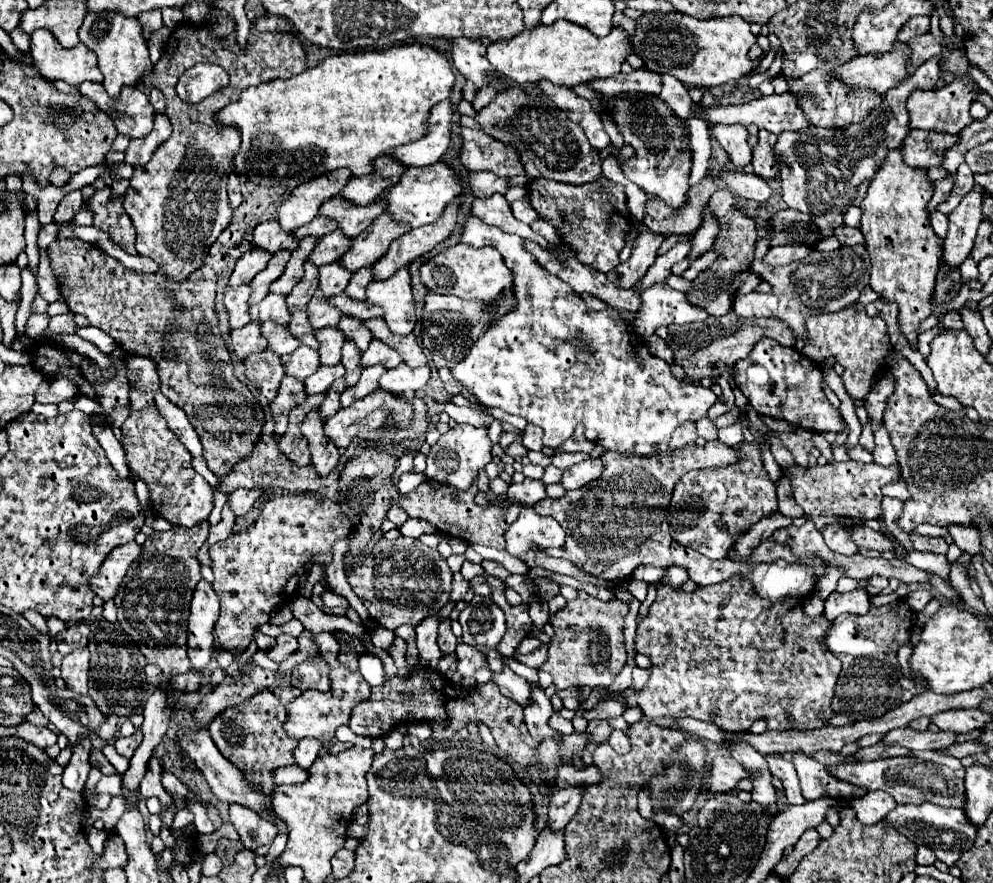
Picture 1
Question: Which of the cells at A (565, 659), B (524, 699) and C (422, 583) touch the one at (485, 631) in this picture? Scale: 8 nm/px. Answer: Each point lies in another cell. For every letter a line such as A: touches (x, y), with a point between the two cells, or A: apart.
A: apart
B: touches (501, 671)
C: apart

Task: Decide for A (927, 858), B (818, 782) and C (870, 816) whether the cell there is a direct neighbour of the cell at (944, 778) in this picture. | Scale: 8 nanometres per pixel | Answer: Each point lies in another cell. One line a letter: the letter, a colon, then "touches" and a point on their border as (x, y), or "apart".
A: apart
B: touches (842, 780)
C: touches (885, 792)

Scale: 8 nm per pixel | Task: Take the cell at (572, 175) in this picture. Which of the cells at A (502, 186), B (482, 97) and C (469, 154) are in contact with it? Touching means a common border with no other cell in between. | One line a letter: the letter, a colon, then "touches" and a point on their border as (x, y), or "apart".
A: apart
B: touches (490, 101)
C: touches (515, 150)

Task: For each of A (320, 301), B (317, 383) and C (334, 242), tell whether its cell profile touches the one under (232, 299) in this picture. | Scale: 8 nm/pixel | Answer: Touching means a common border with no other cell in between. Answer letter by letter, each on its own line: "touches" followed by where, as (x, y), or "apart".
A: apart
B: apart
C: apart

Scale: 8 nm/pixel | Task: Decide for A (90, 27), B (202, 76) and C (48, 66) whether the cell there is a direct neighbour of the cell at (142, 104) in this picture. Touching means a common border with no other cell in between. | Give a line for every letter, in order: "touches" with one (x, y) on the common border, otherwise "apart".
A: touches (119, 93)
B: apart
C: touches (90, 81)

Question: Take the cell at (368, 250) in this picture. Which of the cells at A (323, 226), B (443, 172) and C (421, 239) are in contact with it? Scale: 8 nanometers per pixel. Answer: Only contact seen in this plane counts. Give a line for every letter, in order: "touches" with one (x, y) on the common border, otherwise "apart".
A: apart
B: touches (397, 220)
C: touches (389, 247)

